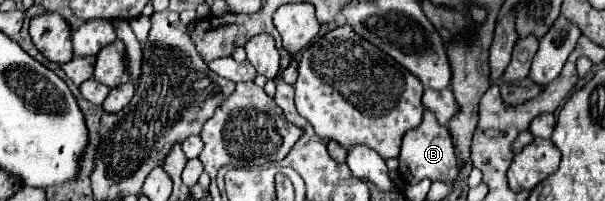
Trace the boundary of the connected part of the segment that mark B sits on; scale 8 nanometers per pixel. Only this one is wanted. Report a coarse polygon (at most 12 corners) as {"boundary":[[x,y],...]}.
{"boundary":[[430,110],[402,138],[399,173],[452,182],[452,134]]}

